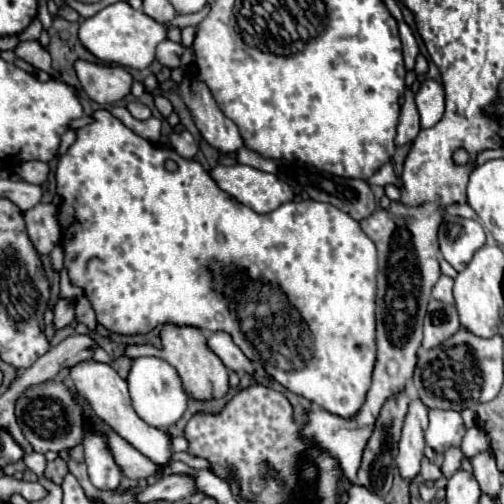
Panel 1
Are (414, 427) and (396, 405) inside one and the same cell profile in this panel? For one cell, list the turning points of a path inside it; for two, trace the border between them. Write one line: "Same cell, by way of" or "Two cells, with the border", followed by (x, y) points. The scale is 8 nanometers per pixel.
Two cells, with the border (397, 472), (396, 459), (398, 456), (398, 445), (402, 436), (404, 421), (408, 414), (409, 404), (414, 400), (415, 396)

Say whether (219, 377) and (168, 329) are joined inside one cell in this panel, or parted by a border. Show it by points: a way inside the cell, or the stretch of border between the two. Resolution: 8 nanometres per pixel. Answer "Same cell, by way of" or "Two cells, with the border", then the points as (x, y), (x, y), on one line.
Same cell, by way of (203, 369)

